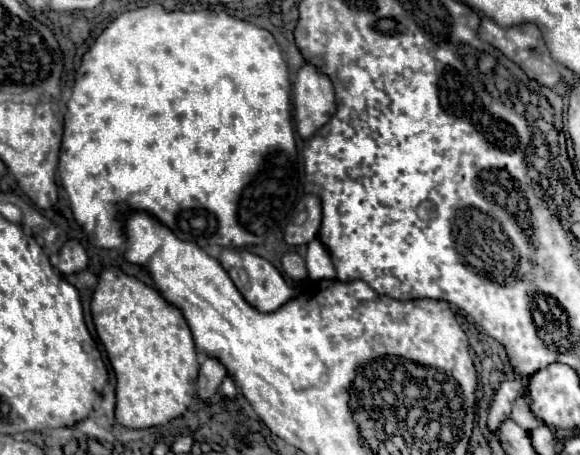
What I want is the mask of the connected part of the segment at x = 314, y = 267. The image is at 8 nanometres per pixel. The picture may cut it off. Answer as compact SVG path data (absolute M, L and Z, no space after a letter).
M317 238L307 245L305 262L307 262L307 272L309 272L309 278L311 278L311 280L336 279L336 271L335 268L333 268L333 264L331 264L331 256L329 252L327 252L327 248L325 248Z

